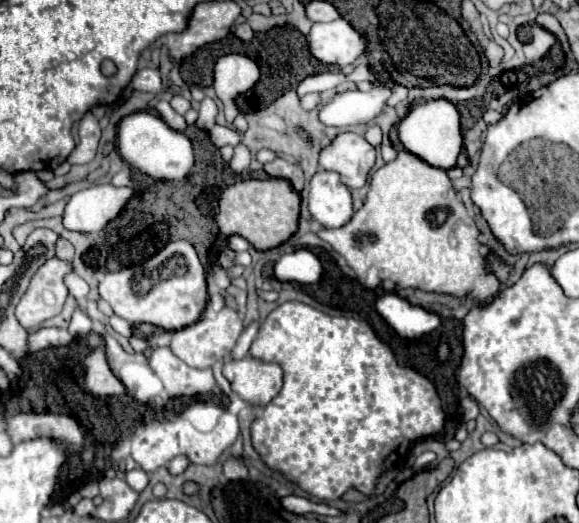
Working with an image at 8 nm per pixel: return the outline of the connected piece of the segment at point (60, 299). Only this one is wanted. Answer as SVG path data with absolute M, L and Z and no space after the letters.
M51 258L47 264L43 264L43 268L39 268L17 304L17 320L23 328L37 328L41 322L57 316L63 310L69 294L63 278L71 270L71 264L59 258Z

